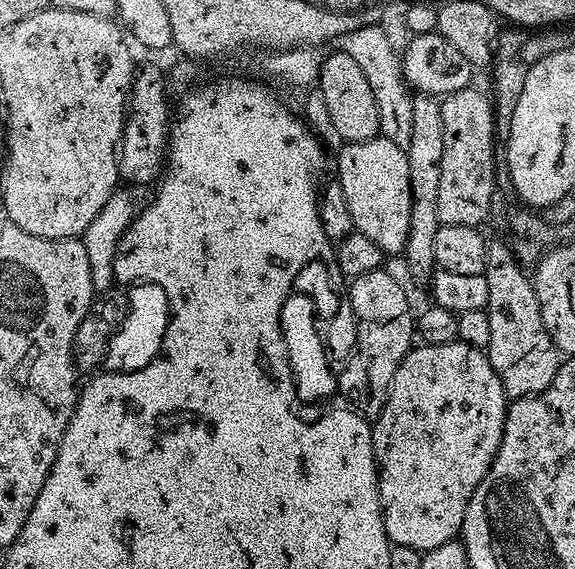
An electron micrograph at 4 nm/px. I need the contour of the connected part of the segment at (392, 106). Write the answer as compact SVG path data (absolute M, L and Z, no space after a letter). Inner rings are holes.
M379 24L368 25L360 30L350 31L342 38L343 52L348 53L362 67L362 75L366 75L366 83L370 83L370 91L374 91L374 103L378 103L378 123L380 136L390 139L390 143L408 146L410 131L414 124L413 94L402 76L402 57L392 46L392 41L382 31Z

